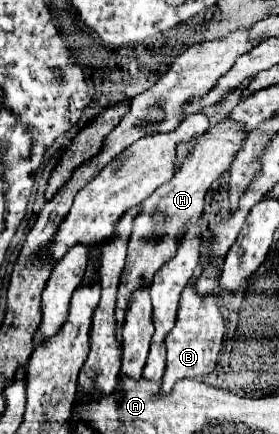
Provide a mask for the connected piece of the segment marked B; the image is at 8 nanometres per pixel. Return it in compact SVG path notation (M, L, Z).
M189 281L189 285L181 293L179 301L179 313L177 313L177 325L165 339L167 345L167 369L163 375L161 393L171 391L175 381L179 379L199 379L215 369L217 355L223 349L223 335L225 335L225 319L219 307L217 297L201 297L195 291L195 281Z

